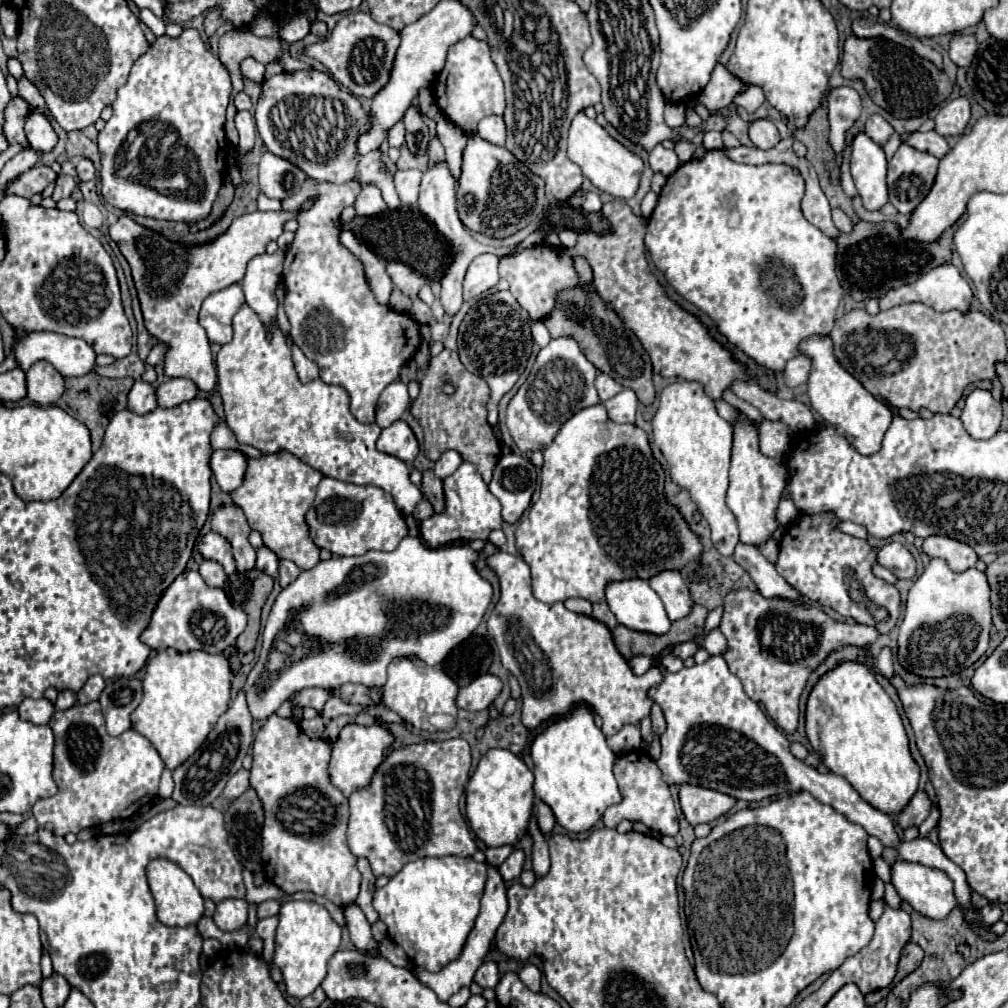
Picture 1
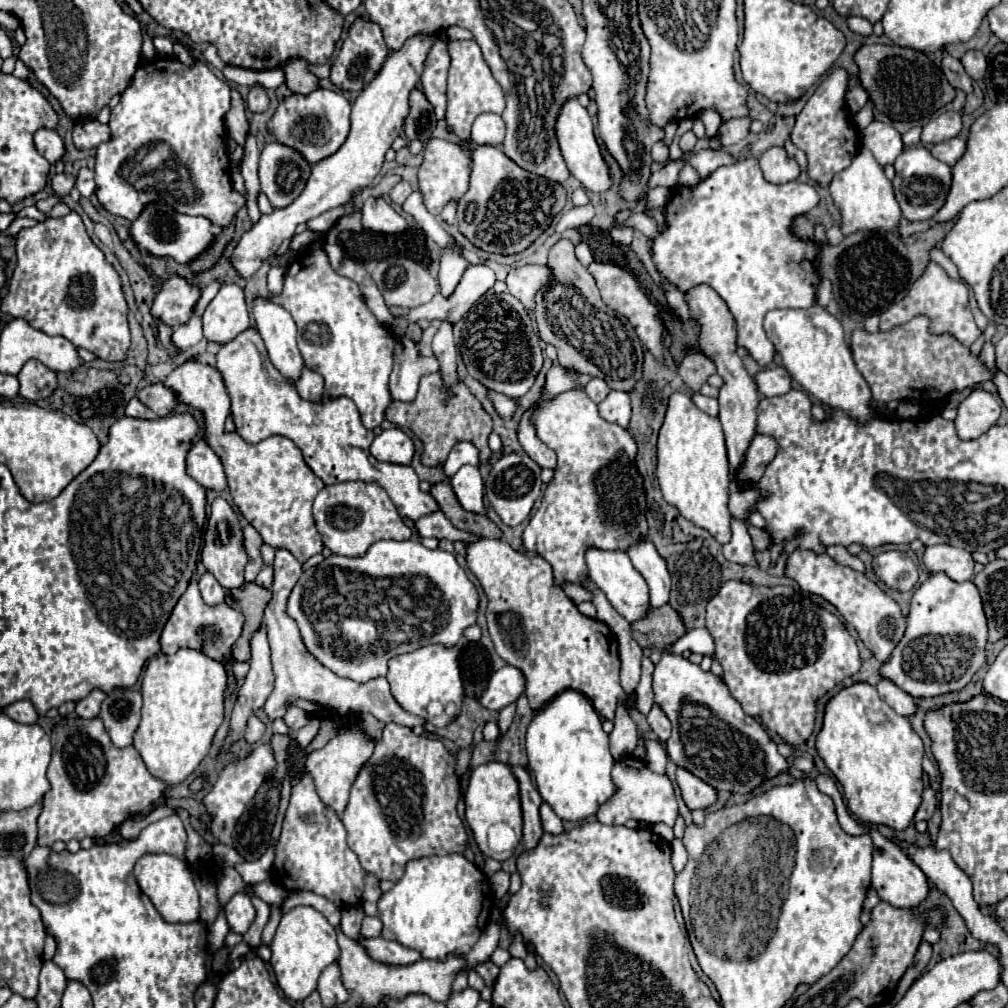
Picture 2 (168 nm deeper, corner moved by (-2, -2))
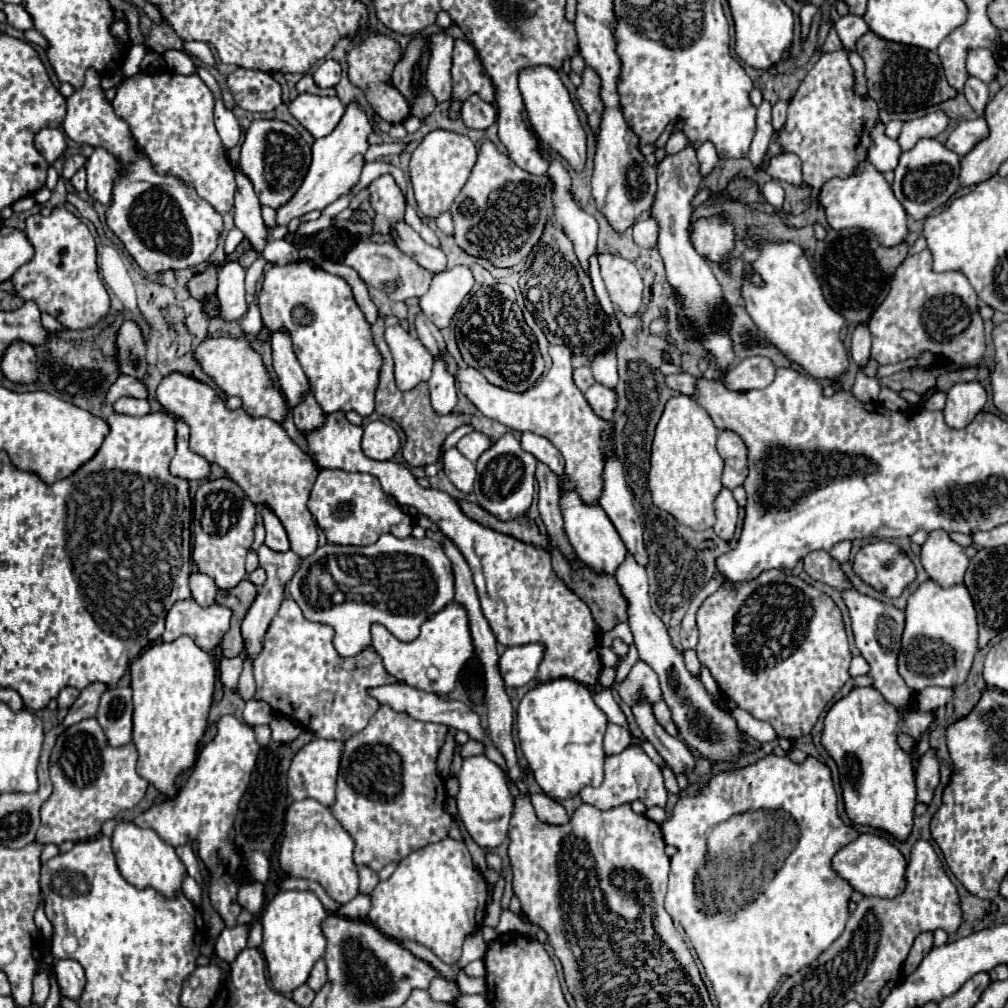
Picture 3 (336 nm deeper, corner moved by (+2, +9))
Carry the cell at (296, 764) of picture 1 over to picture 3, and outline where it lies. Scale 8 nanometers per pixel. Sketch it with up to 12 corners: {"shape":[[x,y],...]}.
{"shape":[[314,799],[288,807],[280,867],[358,895],[354,839]]}

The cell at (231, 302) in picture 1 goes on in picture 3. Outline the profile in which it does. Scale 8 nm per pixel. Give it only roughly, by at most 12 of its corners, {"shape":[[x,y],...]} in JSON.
{"shape":[[238,261],[218,271],[220,317],[244,317],[244,269]]}

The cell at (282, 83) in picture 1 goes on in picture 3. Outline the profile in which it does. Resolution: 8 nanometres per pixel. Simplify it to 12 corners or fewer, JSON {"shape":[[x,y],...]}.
{"shape":[[298,95],[288,109],[316,139],[344,115],[338,97]]}

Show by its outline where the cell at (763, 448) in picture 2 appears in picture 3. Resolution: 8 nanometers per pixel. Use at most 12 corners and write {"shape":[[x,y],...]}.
{"shape":[[720,431],[716,447],[726,463],[722,485],[742,485],[748,449],[734,431]]}

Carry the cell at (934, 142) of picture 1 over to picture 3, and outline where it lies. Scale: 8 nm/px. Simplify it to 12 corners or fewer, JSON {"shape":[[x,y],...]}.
{"shape":[[984,117],[962,121],[946,147],[964,157],[986,137]]}

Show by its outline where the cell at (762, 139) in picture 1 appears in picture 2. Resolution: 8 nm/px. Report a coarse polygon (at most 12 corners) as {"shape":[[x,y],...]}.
{"shape":[[782,146],[760,158],[764,178],[774,184],[796,180],[800,168]]}

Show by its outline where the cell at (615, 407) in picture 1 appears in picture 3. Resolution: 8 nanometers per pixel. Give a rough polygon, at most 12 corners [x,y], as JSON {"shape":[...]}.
{"shape":[[604,385],[584,393],[592,411],[610,421],[616,411],[616,393]]}

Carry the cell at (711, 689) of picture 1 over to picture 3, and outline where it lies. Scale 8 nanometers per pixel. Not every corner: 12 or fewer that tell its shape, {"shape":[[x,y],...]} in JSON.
{"shape":[[632,553],[614,573],[640,661],[660,677],[682,741],[708,761],[742,733],[686,671]]}

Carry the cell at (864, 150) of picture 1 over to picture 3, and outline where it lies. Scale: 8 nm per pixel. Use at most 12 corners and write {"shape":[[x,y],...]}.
{"shape":[[870,161],[830,179],[820,205],[832,229],[904,241],[906,211]]}

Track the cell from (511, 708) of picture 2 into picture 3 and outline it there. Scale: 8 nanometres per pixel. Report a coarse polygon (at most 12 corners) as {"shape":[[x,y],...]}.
{"shape":[[468,741],[460,749],[462,759],[482,755],[484,747],[478,741]]}

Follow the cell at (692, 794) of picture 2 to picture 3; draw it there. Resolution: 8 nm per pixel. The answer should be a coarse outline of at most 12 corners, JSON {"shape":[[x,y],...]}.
{"shape":[[640,699],[632,713],[642,735],[658,749],[674,773],[694,767],[694,755],[668,735]]}

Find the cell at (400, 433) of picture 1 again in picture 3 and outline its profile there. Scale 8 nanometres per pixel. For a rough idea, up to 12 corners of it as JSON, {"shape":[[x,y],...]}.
{"shape":[[390,425],[364,427],[362,451],[374,461],[388,461],[400,449]]}

